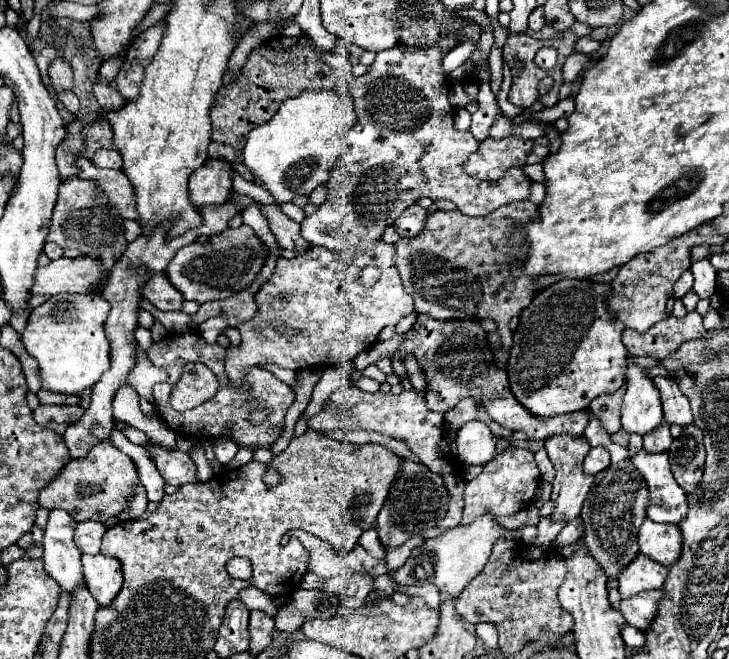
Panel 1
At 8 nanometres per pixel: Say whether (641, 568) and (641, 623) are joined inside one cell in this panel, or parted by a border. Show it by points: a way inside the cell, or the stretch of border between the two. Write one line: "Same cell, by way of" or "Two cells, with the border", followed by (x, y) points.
Two cells, with the border (624, 599), (633, 597), (638, 593), (643, 593), (644, 591), (662, 589)

